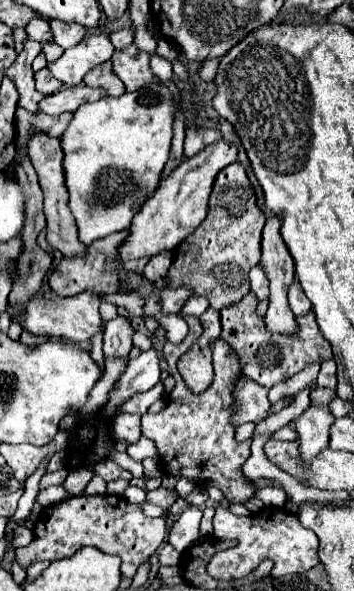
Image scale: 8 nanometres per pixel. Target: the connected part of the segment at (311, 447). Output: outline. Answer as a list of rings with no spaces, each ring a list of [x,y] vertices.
[[[310,404],[294,422],[296,432],[300,434],[300,452],[306,462],[310,462],[316,452],[322,452],[328,446],[328,432],[334,424],[334,416],[328,406]]]

